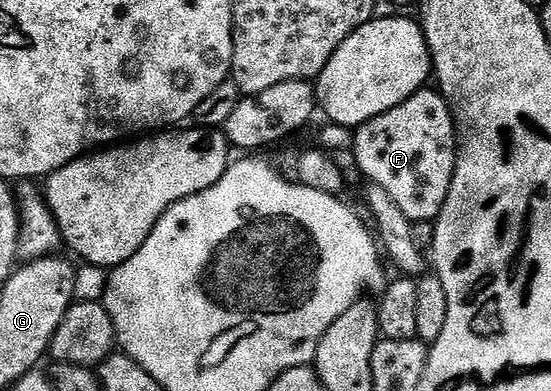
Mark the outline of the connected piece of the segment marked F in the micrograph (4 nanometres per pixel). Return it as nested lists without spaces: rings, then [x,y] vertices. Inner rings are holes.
[[[427,91],[416,92],[393,110],[365,122],[353,132],[356,166],[368,176],[366,179],[370,183],[381,186],[381,190],[385,190],[385,194],[389,194],[389,198],[393,198],[393,202],[401,206],[401,214],[405,214],[412,221],[434,221],[435,217],[441,214],[455,173],[457,141],[451,107],[438,91]]]

